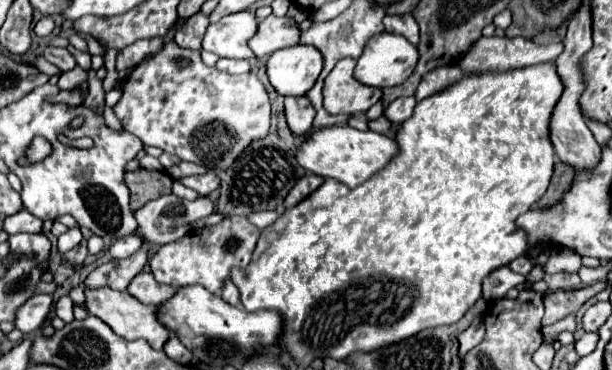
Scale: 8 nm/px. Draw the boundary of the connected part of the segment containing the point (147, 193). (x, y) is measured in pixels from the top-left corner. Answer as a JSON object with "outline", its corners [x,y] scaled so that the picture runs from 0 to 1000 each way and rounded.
{"outline":[[[227,454],[221,465],[204,470],[204,497],[214,514],[214,568],[227,568],[263,524],[276,524],[283,486],[270,465]]]}

